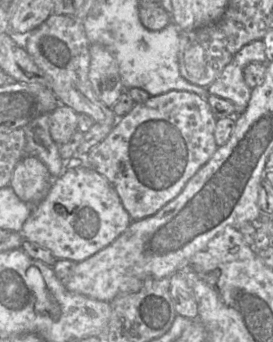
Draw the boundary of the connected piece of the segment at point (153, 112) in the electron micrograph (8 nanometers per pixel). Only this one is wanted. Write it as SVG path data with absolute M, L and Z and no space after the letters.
M171 90L157 96L150 96L144 103L135 103L129 113L118 119L109 135L88 152L87 162L89 166L93 167L94 170L104 176L111 183L118 193L118 196L132 221L141 220L154 215L168 202L176 198L181 193L189 179L212 157L218 147L214 137L216 122L217 119L213 115L206 98L194 92Z

